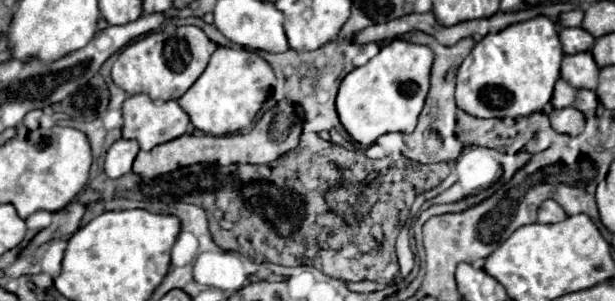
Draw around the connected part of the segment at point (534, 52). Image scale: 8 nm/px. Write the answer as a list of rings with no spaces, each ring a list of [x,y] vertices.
[[[533,17],[507,29],[485,35],[457,71],[455,103],[473,117],[525,117],[541,111],[559,79],[563,49],[557,25],[549,17]]]

